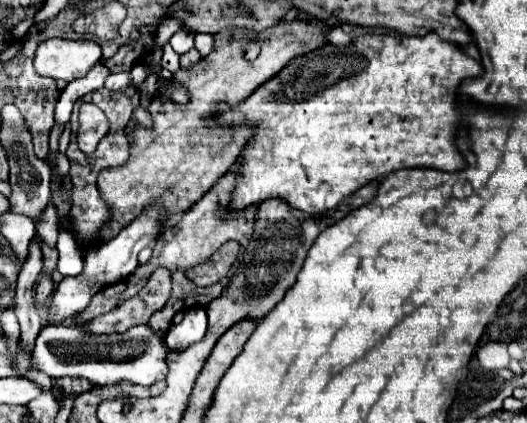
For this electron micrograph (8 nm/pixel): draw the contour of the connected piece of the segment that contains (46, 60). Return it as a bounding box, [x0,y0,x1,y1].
[35,39,101,81]

